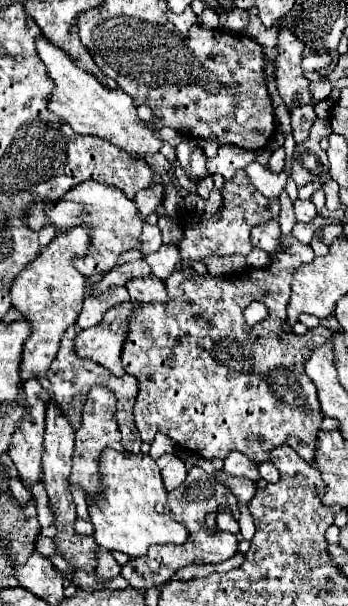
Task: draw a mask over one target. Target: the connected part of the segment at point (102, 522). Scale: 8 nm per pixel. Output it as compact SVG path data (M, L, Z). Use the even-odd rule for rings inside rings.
M106 449L100 465L102 485L106 487L106 491L102 499L88 501L94 539L100 547L122 551L128 557L136 559L140 555L146 555L150 545L184 545L190 539L188 529L170 517L168 493L164 489L158 465L150 455L130 455L116 449ZM158 507L162 507L162 513L158 513Z

